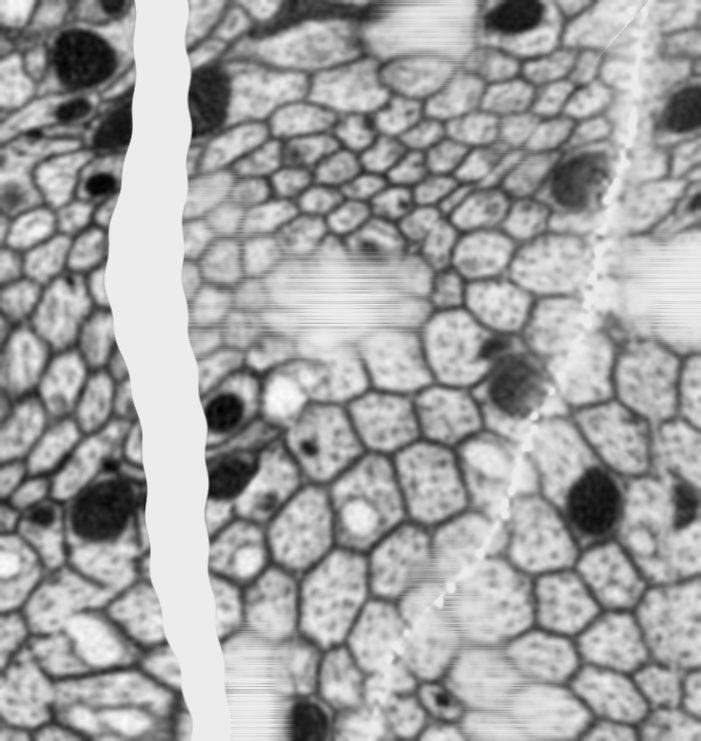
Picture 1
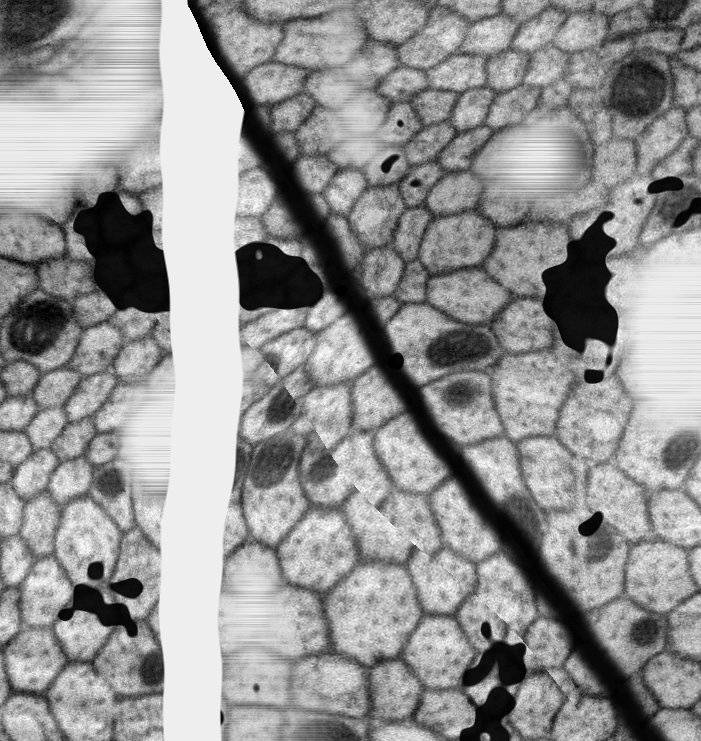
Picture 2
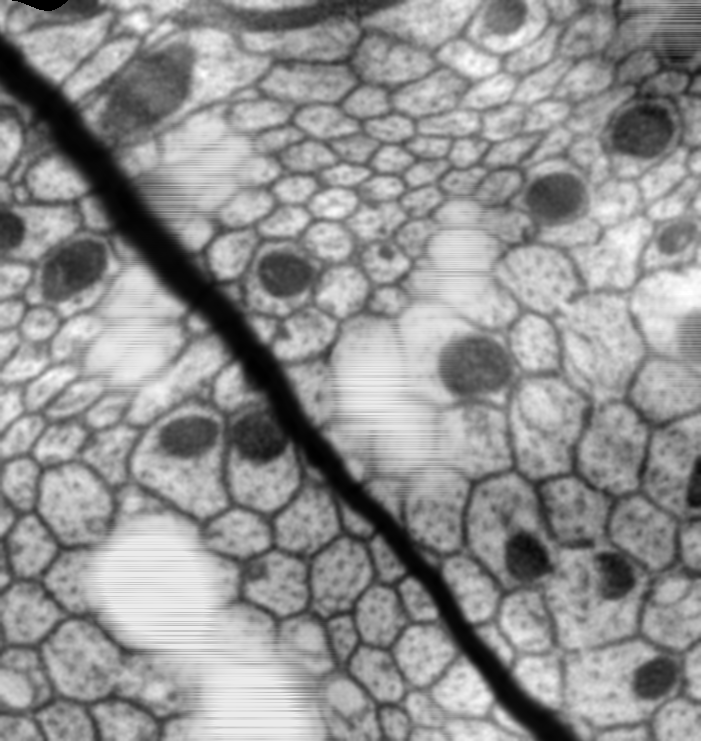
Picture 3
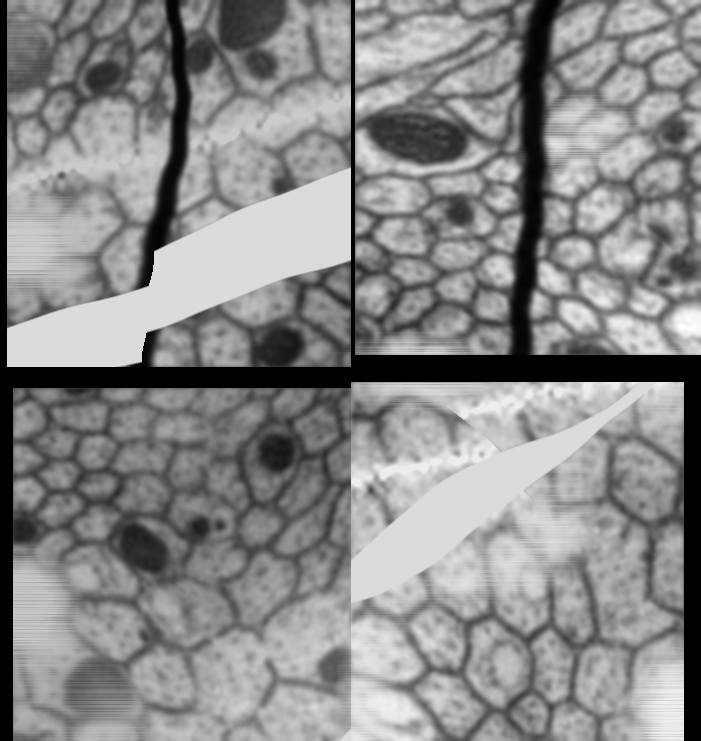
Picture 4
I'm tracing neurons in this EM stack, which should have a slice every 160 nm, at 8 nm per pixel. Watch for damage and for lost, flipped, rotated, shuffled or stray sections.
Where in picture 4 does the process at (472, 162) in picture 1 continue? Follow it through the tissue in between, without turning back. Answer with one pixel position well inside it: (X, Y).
(94, 452)

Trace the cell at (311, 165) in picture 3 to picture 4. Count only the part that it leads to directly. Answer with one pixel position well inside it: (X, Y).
(671, 70)

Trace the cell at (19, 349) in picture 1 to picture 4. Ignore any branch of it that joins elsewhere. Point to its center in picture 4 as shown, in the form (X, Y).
(453, 255)

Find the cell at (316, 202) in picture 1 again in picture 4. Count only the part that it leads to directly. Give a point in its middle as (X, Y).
(654, 109)

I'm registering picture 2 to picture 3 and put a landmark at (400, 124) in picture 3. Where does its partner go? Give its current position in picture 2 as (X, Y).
(415, 74)

